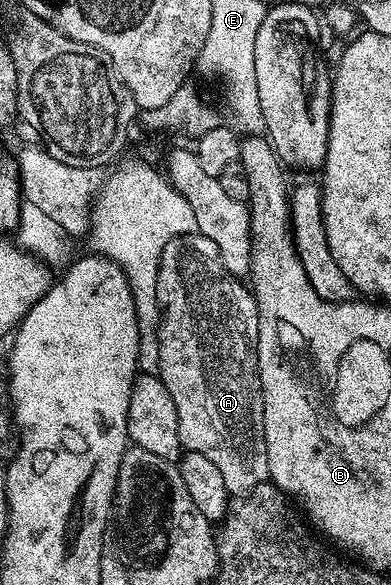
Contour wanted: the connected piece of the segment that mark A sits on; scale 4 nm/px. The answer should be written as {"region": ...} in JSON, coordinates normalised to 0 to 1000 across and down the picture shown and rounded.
{"region":[[[476,400],[450,403],[412,436],[407,462],[402,463],[402,515],[412,520],[412,562],[399,578],[407,585],[407,619],[402,636],[427,660],[427,674],[437,674],[437,687],[448,687],[448,708],[458,708],[458,749],[465,768],[506,773],[540,783],[550,798],[570,810],[570,824],[581,824],[581,838],[591,844],[634,844],[652,831],[688,821],[688,791],[683,790],[683,762],[678,761],[678,737],[673,735],[673,680],[668,679],[668,648],[657,624],[657,573],[662,571],[662,530],[657,511],[634,491],[627,492],[609,474],[586,467],[570,451],[570,441],[540,414],[540,407],[512,400]]]}

